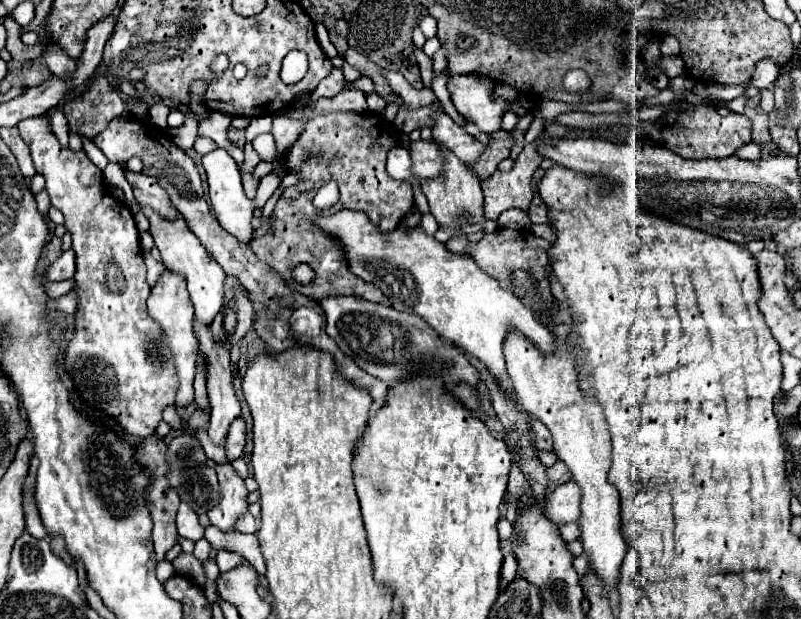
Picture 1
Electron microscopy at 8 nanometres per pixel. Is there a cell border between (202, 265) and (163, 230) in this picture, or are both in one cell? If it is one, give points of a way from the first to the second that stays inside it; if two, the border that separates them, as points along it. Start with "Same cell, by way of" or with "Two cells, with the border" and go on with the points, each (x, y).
Same cell, by way of (181, 247)

